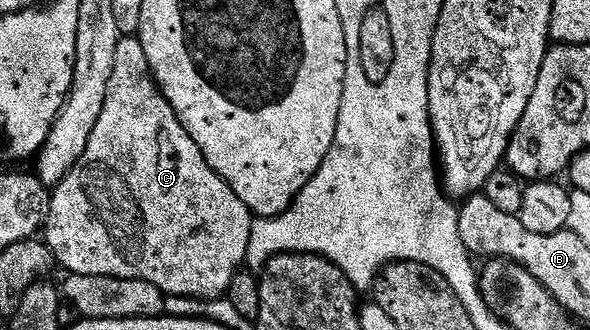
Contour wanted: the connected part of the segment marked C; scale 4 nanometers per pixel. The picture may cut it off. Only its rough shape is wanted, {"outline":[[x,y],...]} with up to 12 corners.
{"outline":[[119,37],[53,187],[70,274],[220,298],[254,218]]}

